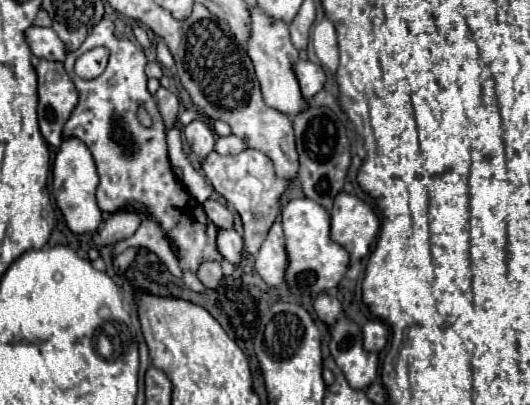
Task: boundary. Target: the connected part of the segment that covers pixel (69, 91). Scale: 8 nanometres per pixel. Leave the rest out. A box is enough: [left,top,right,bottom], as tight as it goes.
[38,60,78,148]

